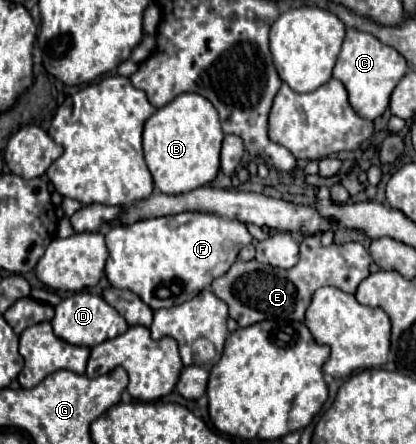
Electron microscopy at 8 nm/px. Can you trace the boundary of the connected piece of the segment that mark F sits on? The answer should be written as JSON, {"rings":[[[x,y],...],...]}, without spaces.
{"rings":[[[184,211],[176,215],[140,219],[128,225],[112,225],[104,237],[110,251],[106,261],[106,277],[110,285],[136,293],[154,311],[162,307],[176,307],[188,299],[194,299],[216,277],[224,275],[238,259],[238,251],[252,241],[252,235],[240,221],[224,219],[206,211]]]}

